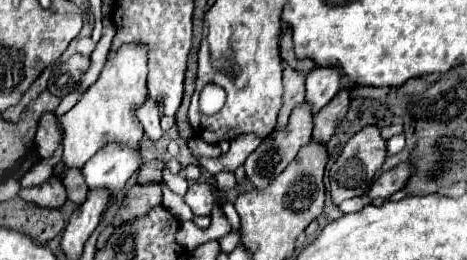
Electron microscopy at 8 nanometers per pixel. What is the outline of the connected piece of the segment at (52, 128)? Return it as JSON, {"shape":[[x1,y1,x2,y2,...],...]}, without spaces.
{"shape":[[53,112,43,114,43,118,41,118,41,122,39,122,39,130,37,130,37,134,35,134,37,154,39,154,39,156,53,156,59,140,61,140,59,120,55,118]]}

